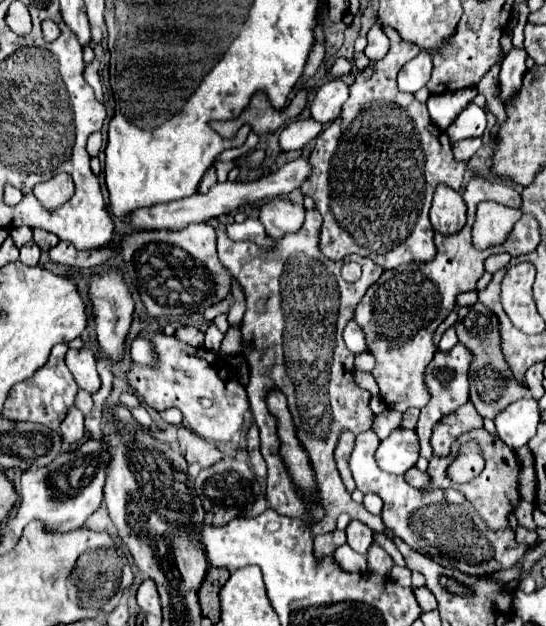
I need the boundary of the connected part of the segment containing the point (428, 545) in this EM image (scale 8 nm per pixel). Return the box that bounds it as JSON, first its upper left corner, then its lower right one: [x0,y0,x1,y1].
[350,430,526,574]

